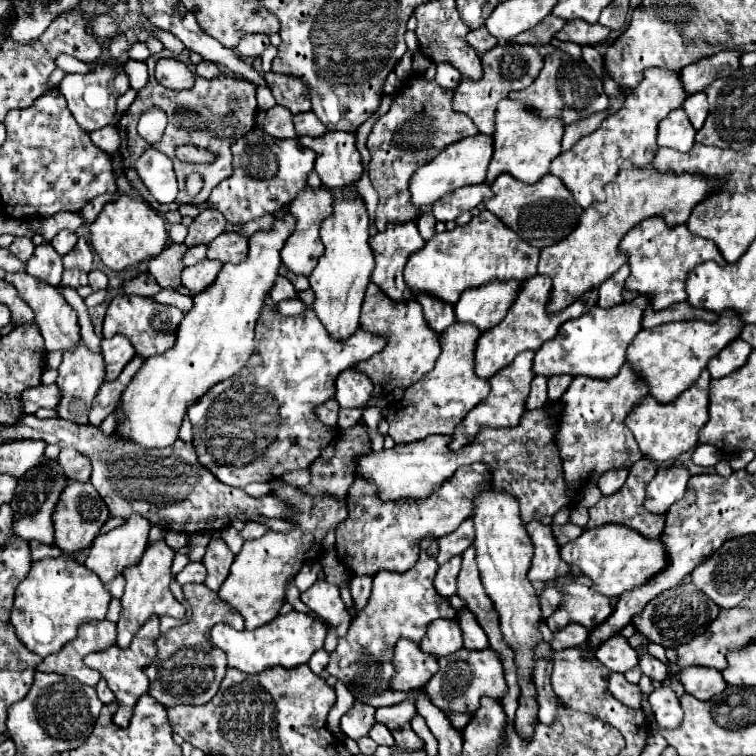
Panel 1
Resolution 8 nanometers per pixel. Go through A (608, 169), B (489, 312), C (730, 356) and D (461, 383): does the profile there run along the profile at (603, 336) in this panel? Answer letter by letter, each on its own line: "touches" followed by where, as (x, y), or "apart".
A: apart
B: apart
C: apart
D: apart

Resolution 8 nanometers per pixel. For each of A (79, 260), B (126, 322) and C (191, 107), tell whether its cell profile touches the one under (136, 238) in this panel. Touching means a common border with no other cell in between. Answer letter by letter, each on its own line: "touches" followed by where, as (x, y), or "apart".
A: touches (91, 247)
B: apart
C: touches (135, 186)

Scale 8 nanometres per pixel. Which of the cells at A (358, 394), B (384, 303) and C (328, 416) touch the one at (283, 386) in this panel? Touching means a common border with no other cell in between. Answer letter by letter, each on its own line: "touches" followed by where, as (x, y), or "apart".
A: touches (337, 377)
B: touches (376, 352)
C: touches (317, 417)

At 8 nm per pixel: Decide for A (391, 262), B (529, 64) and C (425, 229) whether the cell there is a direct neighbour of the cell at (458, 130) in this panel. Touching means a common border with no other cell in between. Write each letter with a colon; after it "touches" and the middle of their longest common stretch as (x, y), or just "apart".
A: touches (396, 223)
B: touches (463, 113)
C: touches (422, 214)

